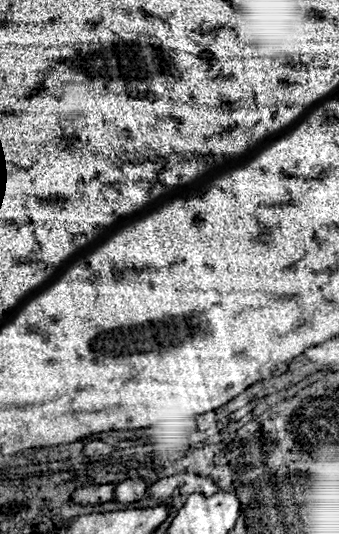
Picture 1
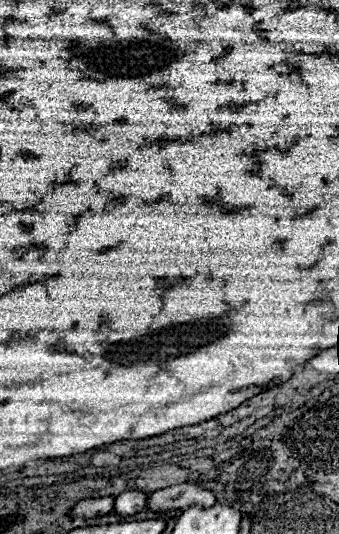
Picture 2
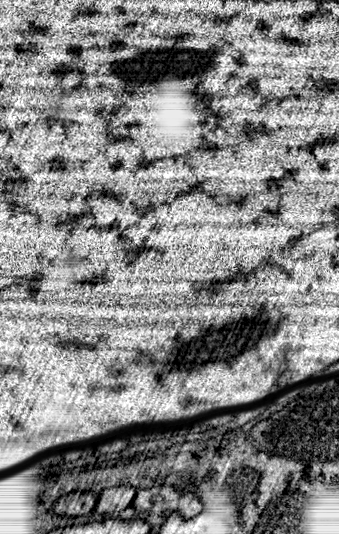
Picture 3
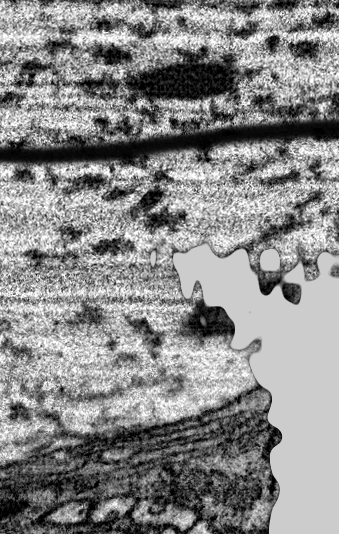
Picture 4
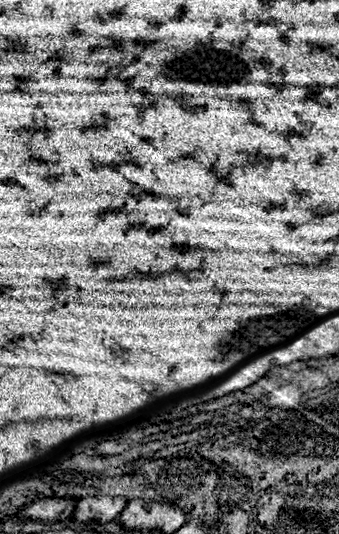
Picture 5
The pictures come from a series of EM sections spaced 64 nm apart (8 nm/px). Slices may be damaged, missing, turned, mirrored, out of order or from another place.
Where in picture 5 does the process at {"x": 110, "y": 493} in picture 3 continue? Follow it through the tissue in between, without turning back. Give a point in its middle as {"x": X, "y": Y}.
{"x": 99, "y": 510}

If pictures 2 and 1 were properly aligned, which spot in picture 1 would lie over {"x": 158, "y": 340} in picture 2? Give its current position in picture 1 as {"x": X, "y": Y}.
{"x": 151, "y": 330}

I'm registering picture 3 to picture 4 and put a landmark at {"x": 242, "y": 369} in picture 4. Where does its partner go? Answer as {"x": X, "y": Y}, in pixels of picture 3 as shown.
{"x": 247, "y": 395}

